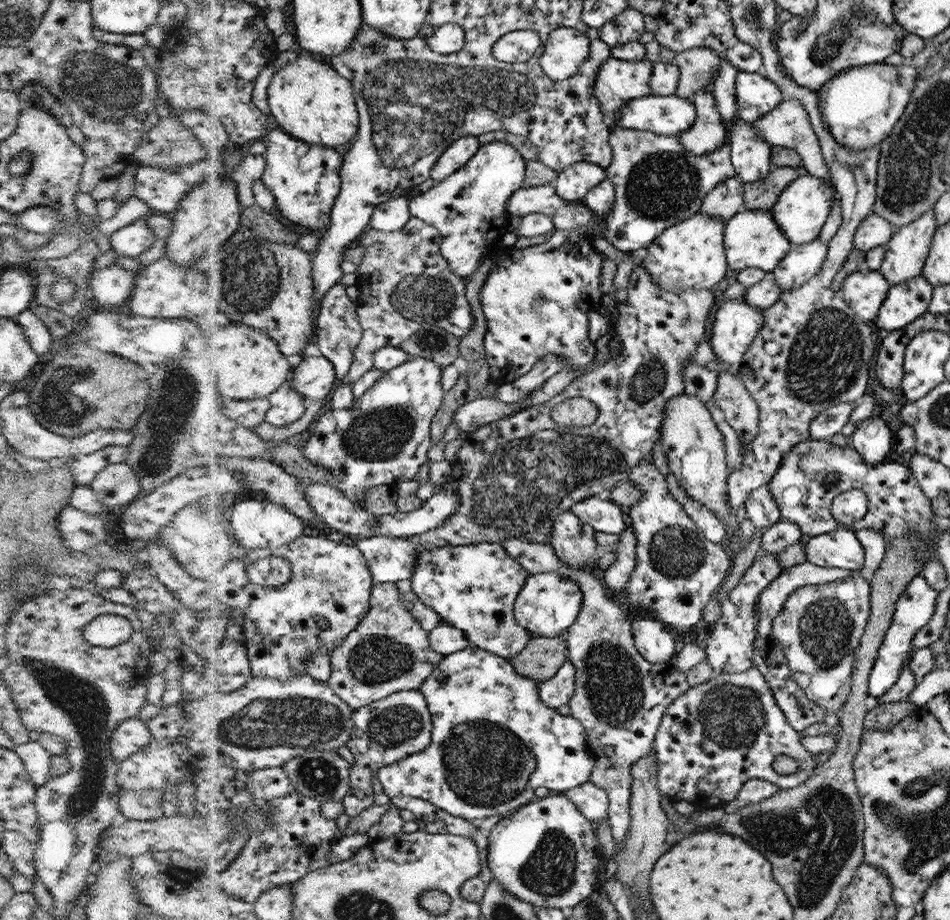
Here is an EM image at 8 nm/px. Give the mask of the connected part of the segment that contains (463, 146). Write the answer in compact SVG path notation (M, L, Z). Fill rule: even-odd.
M466 135L460 137L456 143L452 144L450 148L440 157L438 164L432 170L432 178L435 182L442 182L450 175L454 175L464 165L468 163L476 151L482 145L478 142L477 137Z

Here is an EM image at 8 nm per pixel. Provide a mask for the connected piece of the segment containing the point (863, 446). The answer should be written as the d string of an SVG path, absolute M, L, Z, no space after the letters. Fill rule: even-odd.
M878 417L862 420L850 440L851 447L862 454L868 465L885 462L890 448L893 448L892 432Z

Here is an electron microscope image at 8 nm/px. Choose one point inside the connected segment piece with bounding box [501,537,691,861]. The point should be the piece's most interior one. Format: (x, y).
(620, 697)

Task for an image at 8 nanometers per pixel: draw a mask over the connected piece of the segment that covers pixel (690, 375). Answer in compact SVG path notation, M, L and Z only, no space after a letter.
M688 360L685 372L685 393L689 396L696 396L704 405L708 405L713 400L717 390L719 372L698 367L694 361Z

